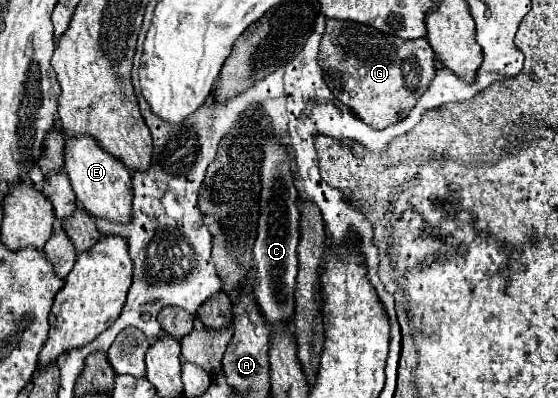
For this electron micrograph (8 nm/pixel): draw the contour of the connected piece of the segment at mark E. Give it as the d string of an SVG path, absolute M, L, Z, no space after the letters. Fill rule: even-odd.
M77 134L77 136L67 138L65 172L71 180L79 206L83 206L91 216L107 218L113 222L129 222L131 198L133 198L129 170L121 164L121 160L117 160L115 156L105 152L93 136Z

